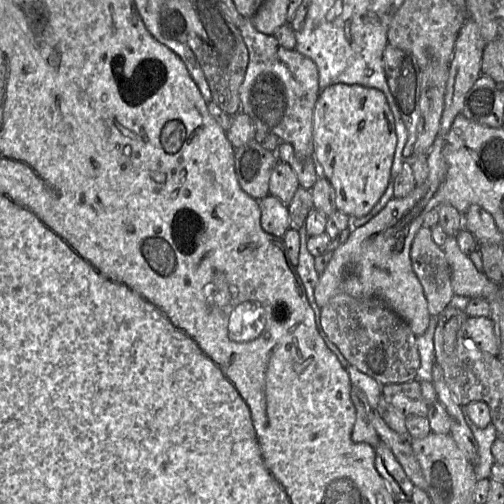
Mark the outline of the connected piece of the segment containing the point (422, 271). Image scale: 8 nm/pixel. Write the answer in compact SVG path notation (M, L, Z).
M422 226L416 233L410 258L423 287L429 314L437 316L449 305L454 293L450 266L443 249L433 241L430 228Z

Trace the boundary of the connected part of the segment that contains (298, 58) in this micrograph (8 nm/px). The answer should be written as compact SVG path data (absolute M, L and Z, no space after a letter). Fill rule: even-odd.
M248 18L241 19L238 30L248 50L248 64L239 87L240 111L251 118L255 134L274 134L292 145L298 159L314 158L312 123L319 96L315 63L295 49L283 48L273 35L257 31Z

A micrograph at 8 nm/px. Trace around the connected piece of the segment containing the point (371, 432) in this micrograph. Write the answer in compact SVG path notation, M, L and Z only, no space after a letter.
M351 385L350 397L356 411L351 438L354 442L365 442L374 449L379 444L380 438L373 426L373 411L364 392L356 386Z

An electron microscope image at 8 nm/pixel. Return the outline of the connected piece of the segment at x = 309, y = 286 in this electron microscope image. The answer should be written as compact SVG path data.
M303 225L299 230L300 235L300 250L299 250L299 262L296 266L296 270L302 283L304 285L304 289L306 292L307 300L314 311L315 315L315 323L317 330L323 330L320 326L321 324L321 316L320 316L320 308L316 304L314 289L319 279L319 274L315 270L314 259L315 257L307 249L307 239L308 236L306 234L305 225Z

